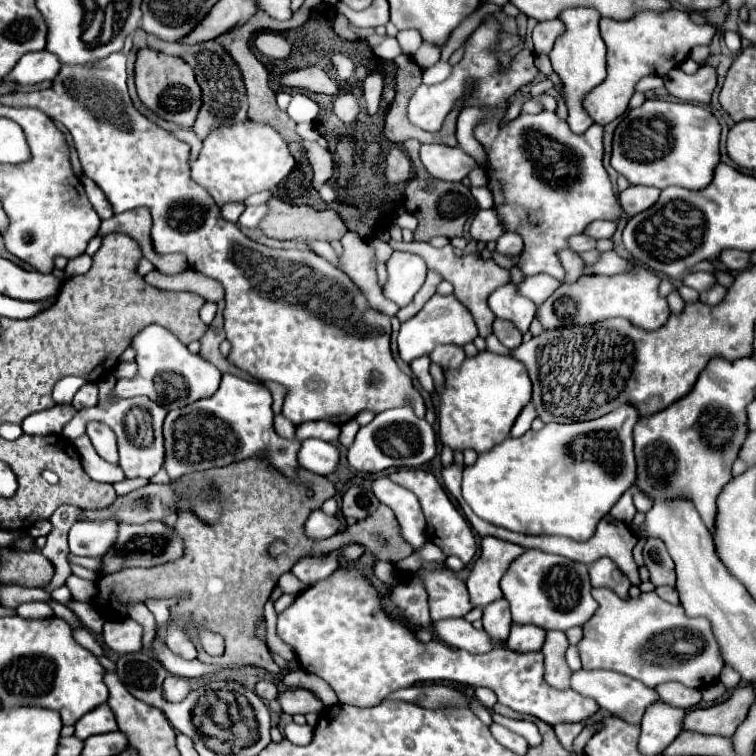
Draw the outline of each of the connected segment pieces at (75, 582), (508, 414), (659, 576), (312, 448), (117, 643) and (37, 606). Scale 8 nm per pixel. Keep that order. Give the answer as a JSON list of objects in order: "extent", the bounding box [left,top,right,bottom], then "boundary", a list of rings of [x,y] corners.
[{"extent":[66,576,96,602],"boundary":[[[72,576],[72,578],[68,578],[66,586],[70,588],[74,600],[84,600],[84,602],[88,602],[88,598],[92,598],[92,596],[96,594],[96,584],[94,584],[92,580],[82,580],[82,578]]]},{"extent":[438,350,530,452],"boundary":[[[488,350],[478,352],[476,356],[470,356],[462,362],[460,368],[456,370],[444,370],[444,388],[438,394],[440,406],[438,406],[438,434],[442,446],[450,446],[452,450],[476,450],[486,452],[492,446],[504,442],[508,438],[508,430],[512,428],[514,420],[522,412],[522,408],[530,402],[530,378],[522,362],[514,360],[512,356],[500,356],[492,354]]]},{"extent":[644,538,676,586],"boundary":[[[648,538],[644,546],[644,564],[650,570],[650,580],[656,586],[674,586],[676,574],[674,574],[674,562],[660,538]]]},{"extent":[298,438,340,476],"boundary":[[[316,438],[304,440],[298,450],[298,464],[320,476],[332,474],[336,470],[338,458],[340,458],[340,452],[334,444],[316,440]]]},{"extent":[102,617,143,654],"boundary":[[[130,617],[115,621],[106,621],[102,629],[103,642],[106,648],[128,654],[138,652],[142,648],[143,629]]]},{"extent":[16,602,54,618],"boundary":[[[28,602],[28,604],[20,604],[16,608],[16,614],[24,618],[50,618],[54,612],[44,602]]]}]

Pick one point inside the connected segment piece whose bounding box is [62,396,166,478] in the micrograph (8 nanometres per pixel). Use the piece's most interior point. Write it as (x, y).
(137, 422)

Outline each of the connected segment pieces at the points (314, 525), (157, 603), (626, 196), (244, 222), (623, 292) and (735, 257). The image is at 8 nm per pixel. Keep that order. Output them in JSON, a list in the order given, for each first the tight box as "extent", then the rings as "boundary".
[{"extent":[304,510,342,540],"boundary":[[[314,510],[304,524],[304,532],[308,538],[324,540],[324,538],[330,538],[332,534],[336,534],[340,524],[342,522],[338,516],[326,516],[322,510]]]},{"extent":[146,599,175,631],"boundary":[[[150,599],[146,601],[146,606],[153,613],[156,620],[156,631],[158,628],[168,621],[170,616],[170,607],[174,605],[175,602],[172,599],[167,600],[157,600]]]},{"extent":[620,186,660,216],"boundary":[[[628,186],[620,192],[620,204],[628,216],[636,216],[644,210],[648,210],[652,204],[656,204],[660,196],[658,188],[646,188],[646,186]]]},{"extent":[238,204,268,228],"boundary":[[[264,204],[264,206],[246,206],[246,210],[242,212],[238,224],[244,226],[244,228],[256,228],[258,222],[264,218],[266,210],[268,210],[266,204]]]},{"extent":[538,264,670,330],"boundary":[[[634,264],[624,274],[616,276],[582,276],[572,284],[562,284],[554,294],[538,308],[538,318],[544,328],[568,326],[568,324],[588,324],[604,318],[622,316],[634,326],[644,330],[656,330],[668,320],[670,308],[666,298],[658,296],[660,278],[640,264]]]},{"extent":[718,250,750,270],"boundary":[[[724,250],[720,252],[718,260],[728,268],[728,270],[744,270],[750,266],[750,252],[740,252],[740,250]]]}]

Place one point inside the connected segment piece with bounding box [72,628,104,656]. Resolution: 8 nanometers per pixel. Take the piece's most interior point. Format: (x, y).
(84, 637)

